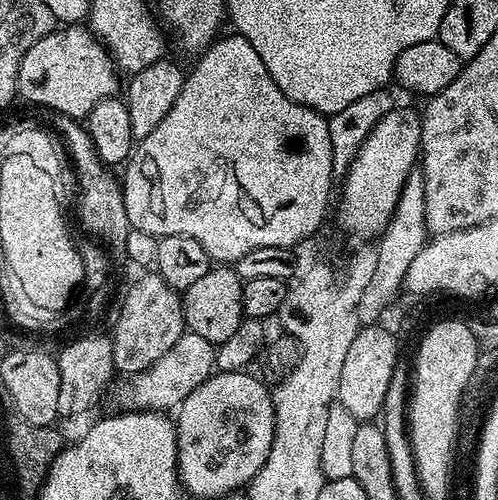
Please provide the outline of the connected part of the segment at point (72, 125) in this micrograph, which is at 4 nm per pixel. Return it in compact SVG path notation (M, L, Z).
M52 112L52 125L65 137L63 138L68 156L75 172L77 186L77 202L79 201L79 217L82 225L90 236L104 242L114 260L125 259L127 233L130 231L129 218L126 213L124 188L120 180L115 179L112 171L98 154L95 153L94 143L89 137L88 130L69 115Z

